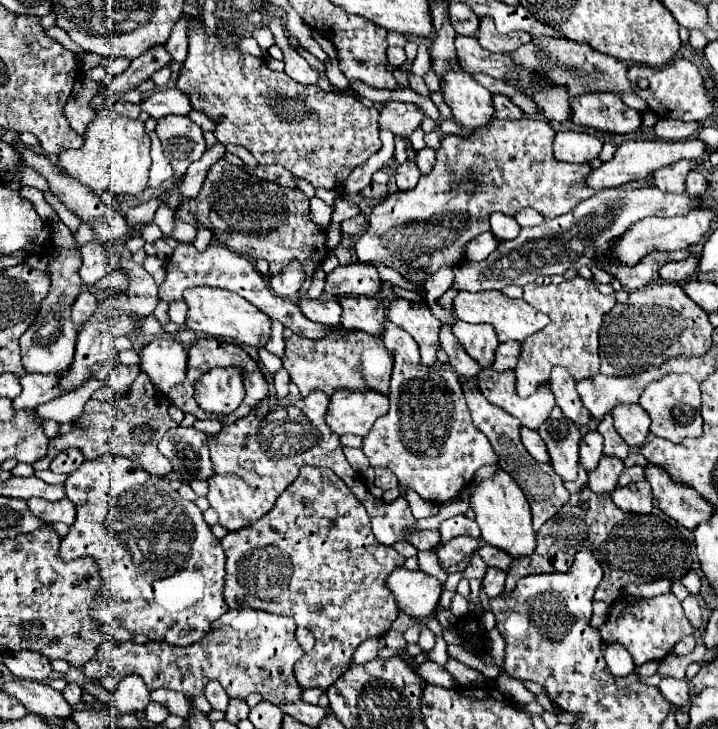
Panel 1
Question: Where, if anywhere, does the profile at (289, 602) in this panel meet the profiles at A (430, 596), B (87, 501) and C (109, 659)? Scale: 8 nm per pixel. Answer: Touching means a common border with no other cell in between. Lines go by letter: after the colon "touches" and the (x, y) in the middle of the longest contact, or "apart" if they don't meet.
A: touches (389, 588)
B: touches (224, 575)
C: touches (266, 612)

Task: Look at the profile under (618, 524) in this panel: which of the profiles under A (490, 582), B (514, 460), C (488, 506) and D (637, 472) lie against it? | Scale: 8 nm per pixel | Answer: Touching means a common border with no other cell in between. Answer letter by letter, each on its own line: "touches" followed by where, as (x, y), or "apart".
A: touches (504, 584)
B: touches (554, 514)
C: touches (533, 551)
D: apart

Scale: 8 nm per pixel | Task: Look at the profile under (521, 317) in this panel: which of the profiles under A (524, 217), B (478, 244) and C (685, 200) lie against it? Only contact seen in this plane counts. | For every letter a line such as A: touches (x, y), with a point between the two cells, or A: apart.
A: apart
B: apart
C: touches (478, 290)

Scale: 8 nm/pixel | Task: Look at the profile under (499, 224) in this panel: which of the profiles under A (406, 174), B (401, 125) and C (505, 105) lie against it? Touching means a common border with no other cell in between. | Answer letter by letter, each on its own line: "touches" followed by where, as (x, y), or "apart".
A: apart
B: apart
C: apart

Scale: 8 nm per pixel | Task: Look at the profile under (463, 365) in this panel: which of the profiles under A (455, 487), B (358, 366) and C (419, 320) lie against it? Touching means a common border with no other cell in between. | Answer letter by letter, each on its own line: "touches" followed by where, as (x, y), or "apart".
A: touches (455, 372)
B: apart
C: touches (438, 336)

